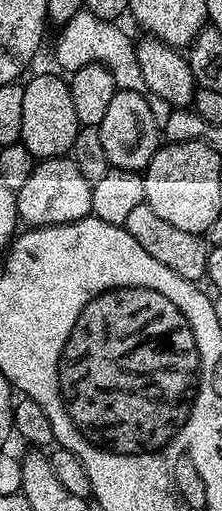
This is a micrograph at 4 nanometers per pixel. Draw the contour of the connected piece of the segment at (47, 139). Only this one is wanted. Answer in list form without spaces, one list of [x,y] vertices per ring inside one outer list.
[[[36,76],[24,84],[19,143],[24,144],[37,161],[68,156],[74,146],[74,138],[82,127],[78,122],[78,113],[74,110],[74,98],[70,98],[68,80],[60,76]]]

